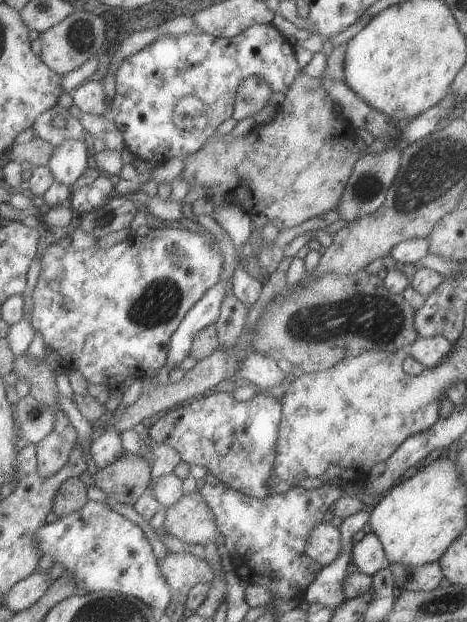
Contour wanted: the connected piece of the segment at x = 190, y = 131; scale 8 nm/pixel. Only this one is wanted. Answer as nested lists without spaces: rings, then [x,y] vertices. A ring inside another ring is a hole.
[[[256,24],[233,38],[216,37],[215,35],[202,31],[180,34],[179,36],[168,34],[164,37],[159,37],[150,45],[145,46],[139,52],[128,56],[121,62],[118,71],[116,71],[117,92],[113,97],[113,102],[111,103],[111,118],[118,124],[120,131],[124,134],[127,147],[134,157],[148,160],[151,165],[161,164],[174,158],[185,158],[188,154],[196,153],[204,147],[205,143],[213,137],[216,131],[218,131],[218,127],[220,127],[224,121],[228,121],[230,117],[233,117],[237,91],[239,90],[242,81],[244,81],[247,77],[255,75],[262,76],[273,85],[276,92],[280,91],[286,95],[290,86],[293,85],[294,80],[297,79],[302,71],[303,68],[300,67],[300,63],[298,63],[298,59],[296,59],[294,47],[290,45],[288,37],[278,31],[273,24]],[[188,95],[194,96],[196,99],[200,99],[205,107],[203,109],[186,109],[186,107],[184,107],[184,101],[188,99]]]

